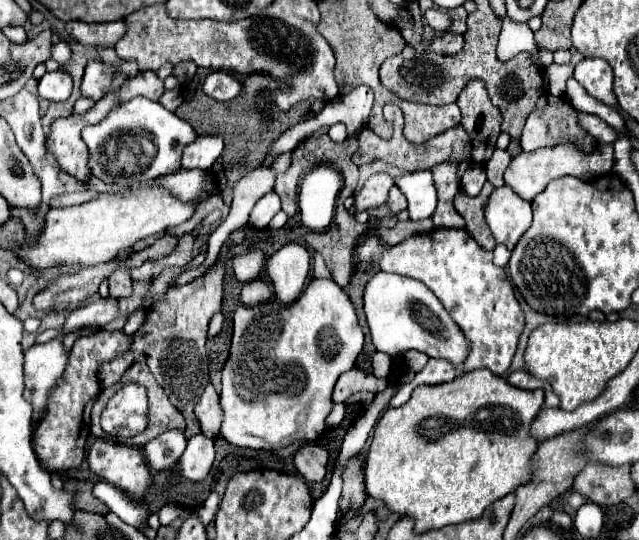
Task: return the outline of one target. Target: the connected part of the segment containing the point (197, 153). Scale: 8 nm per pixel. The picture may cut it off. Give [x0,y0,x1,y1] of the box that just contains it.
[182,136,222,170]

